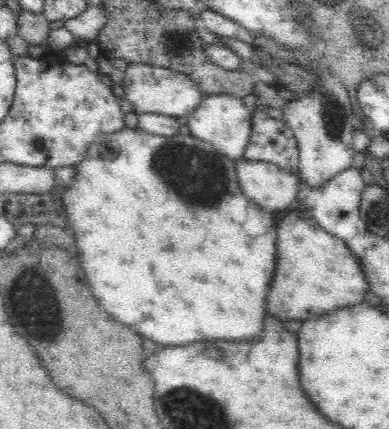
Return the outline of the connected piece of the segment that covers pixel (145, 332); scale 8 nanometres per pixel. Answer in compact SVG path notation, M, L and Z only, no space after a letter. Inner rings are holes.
M125 127L111 135L103 135L91 144L85 158L77 165L73 184L62 194L64 209L68 217L69 230L75 237L79 252L78 261L84 270L89 287L100 307L112 318L157 343L158 347L177 348L195 342L261 342L264 335L264 318L269 315L266 307L269 288L276 271L277 248L269 248L269 212L249 200L238 183L236 164L233 159L221 154L207 141L191 135L161 136L152 135L139 128Z

